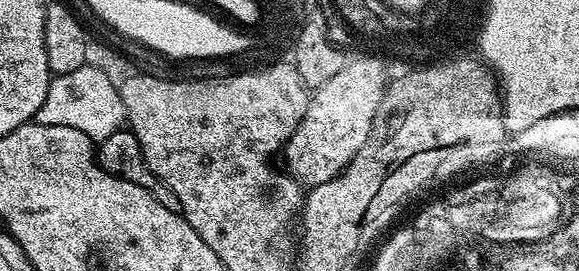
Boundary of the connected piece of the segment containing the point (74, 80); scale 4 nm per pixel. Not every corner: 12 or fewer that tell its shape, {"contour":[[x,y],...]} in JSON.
{"contour":[[94,63],[54,74],[33,118],[96,143],[124,128],[117,81]]}

